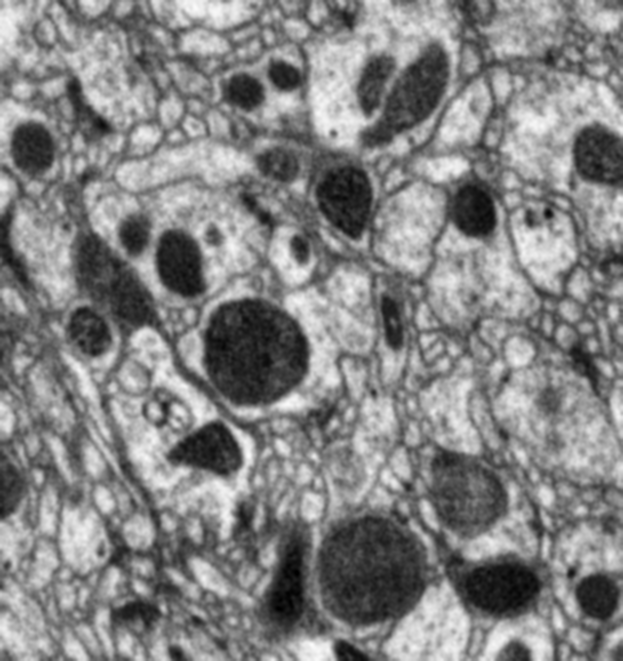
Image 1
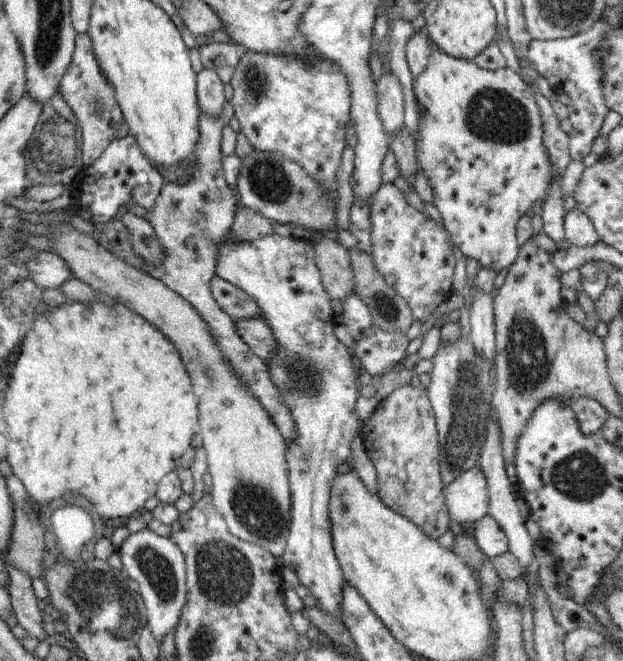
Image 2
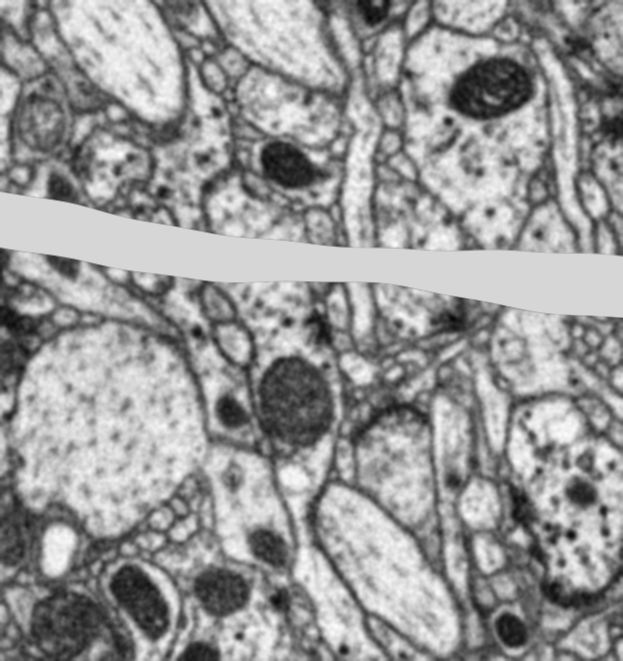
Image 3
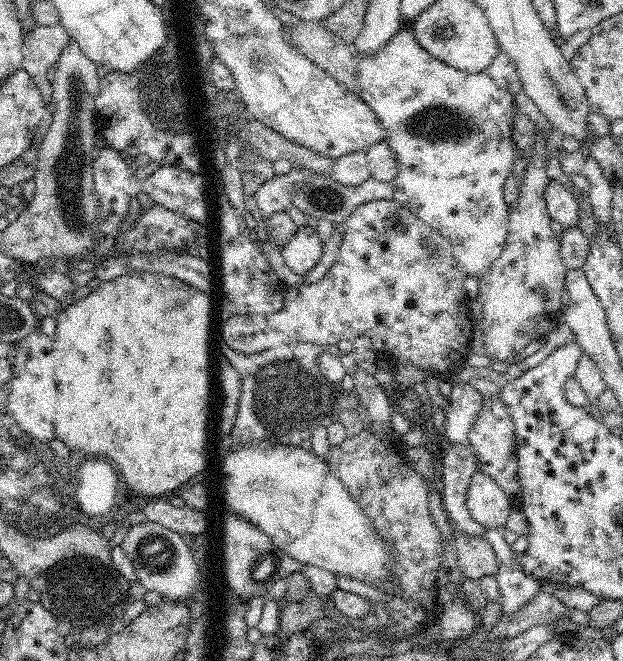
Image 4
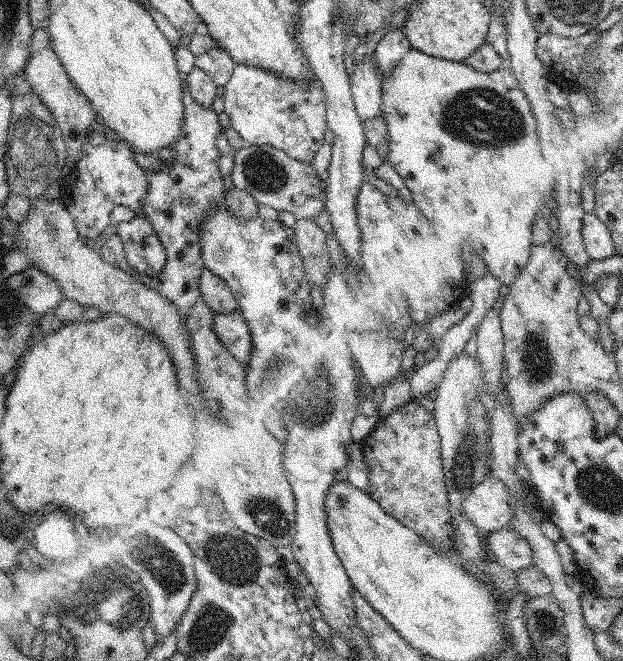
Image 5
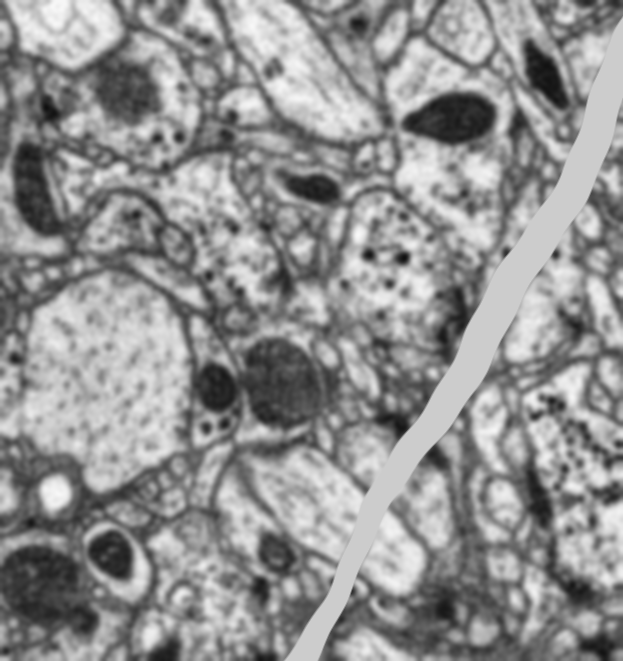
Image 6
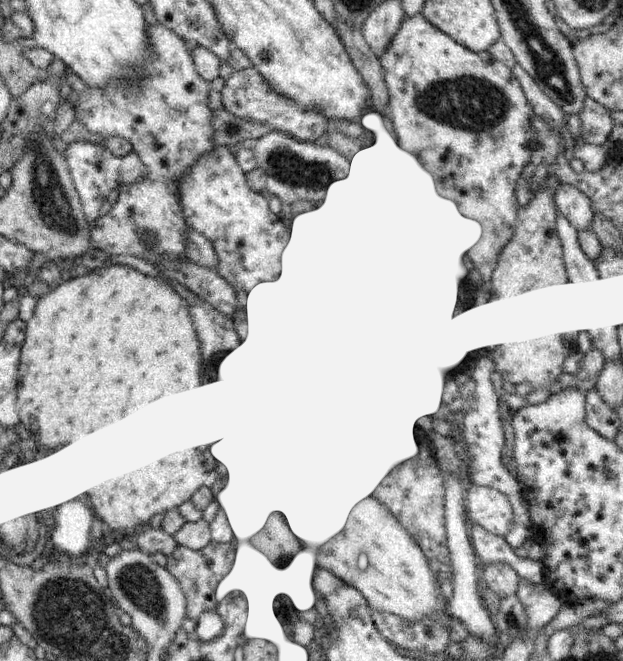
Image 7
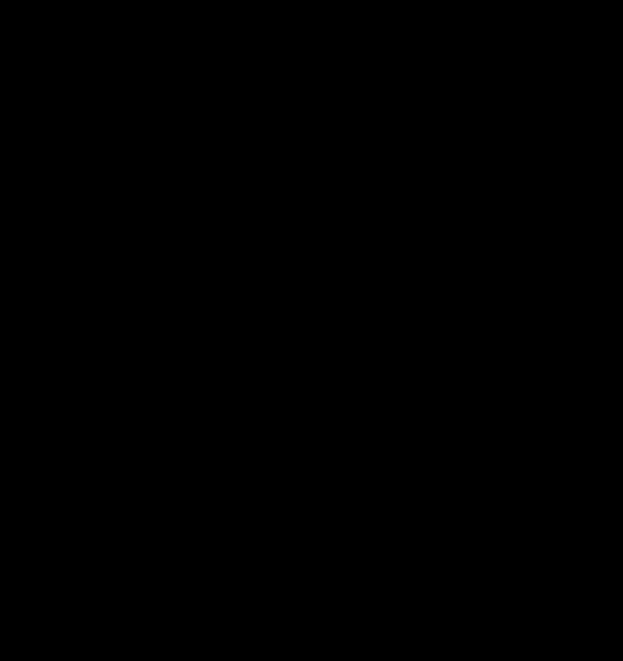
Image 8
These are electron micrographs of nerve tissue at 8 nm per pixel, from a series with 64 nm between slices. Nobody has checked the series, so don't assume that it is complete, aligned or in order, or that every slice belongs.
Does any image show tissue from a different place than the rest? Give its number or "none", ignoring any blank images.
1

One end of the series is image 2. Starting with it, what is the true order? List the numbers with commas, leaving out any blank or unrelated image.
2, 5, 3, 7, 6, 4

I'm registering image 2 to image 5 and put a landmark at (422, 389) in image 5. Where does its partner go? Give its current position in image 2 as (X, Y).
(419, 378)

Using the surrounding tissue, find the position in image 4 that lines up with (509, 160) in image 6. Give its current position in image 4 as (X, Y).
(514, 168)

